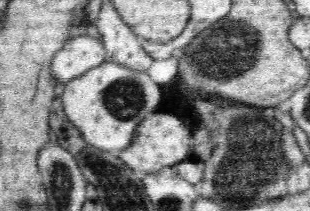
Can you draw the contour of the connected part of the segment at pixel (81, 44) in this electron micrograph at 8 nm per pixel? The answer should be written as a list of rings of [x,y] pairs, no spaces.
[[[88,34],[70,38],[50,63],[51,81],[69,83],[84,75],[89,69],[97,68],[106,61],[106,46],[102,40]]]

